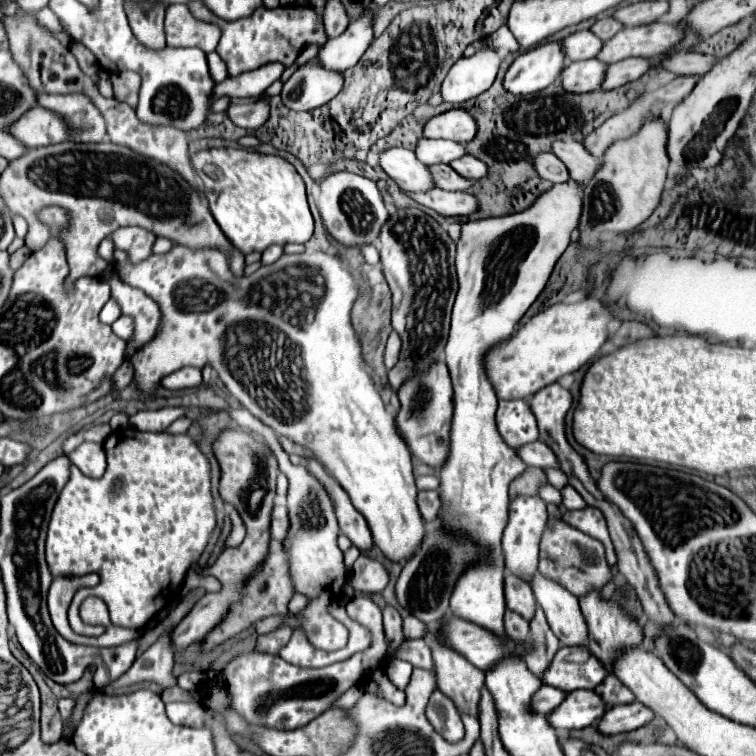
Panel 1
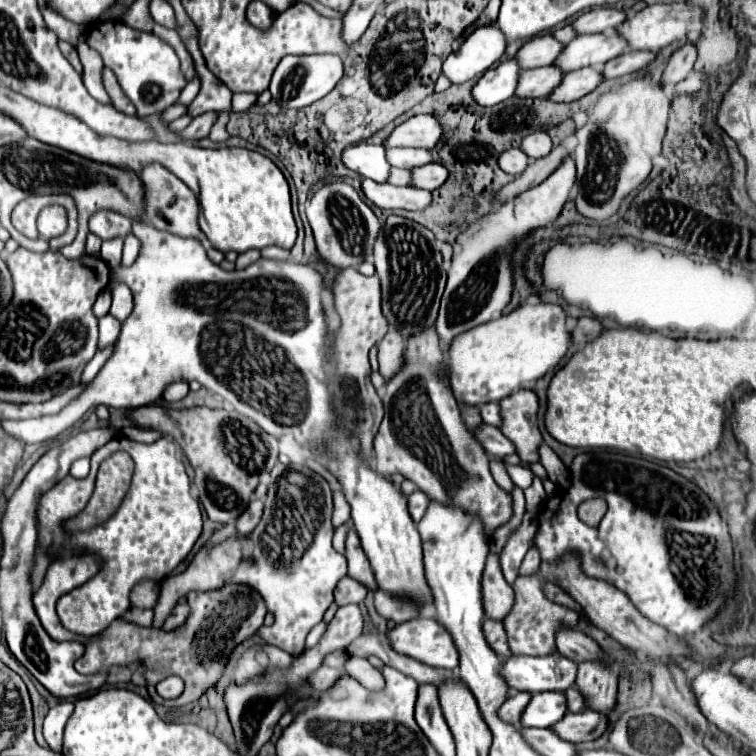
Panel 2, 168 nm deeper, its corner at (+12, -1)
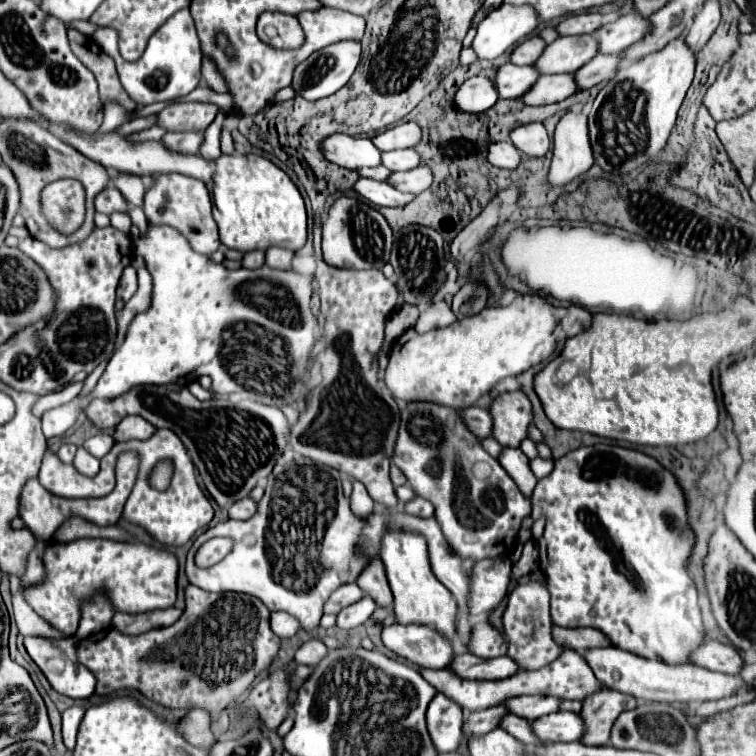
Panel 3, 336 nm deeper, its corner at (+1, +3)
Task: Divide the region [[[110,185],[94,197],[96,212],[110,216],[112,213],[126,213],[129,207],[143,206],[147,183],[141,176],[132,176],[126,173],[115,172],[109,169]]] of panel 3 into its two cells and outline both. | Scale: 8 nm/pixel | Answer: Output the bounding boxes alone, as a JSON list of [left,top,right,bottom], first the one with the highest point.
[[109,169,148,207],[94,185,129,216]]

